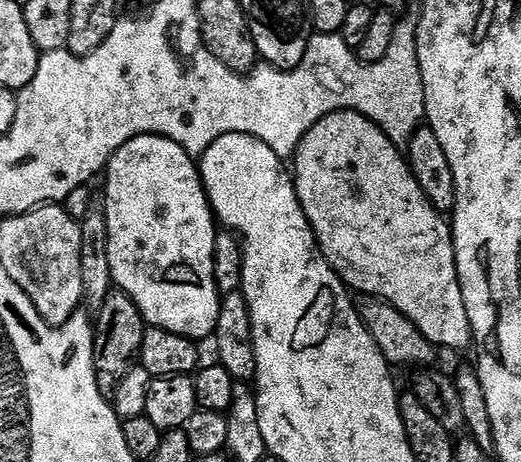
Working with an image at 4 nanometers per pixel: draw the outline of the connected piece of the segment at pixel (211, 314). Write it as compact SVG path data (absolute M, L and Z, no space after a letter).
M138 134L136 138L125 143L111 157L105 171L106 178L107 187L103 190L101 209L109 228L109 268L111 269L112 283L122 293L128 294L135 301L137 308L143 313L143 320L148 327L165 328L165 332L177 332L181 336L192 340L210 339L217 328L217 316L219 315L221 301L221 295L215 283L215 273L213 272L213 248L215 247L217 233L217 219L211 212L211 205L203 187L203 178L199 175L196 159L189 152L185 152L185 148L181 148L181 144L177 144L173 140L162 138L156 134Z

